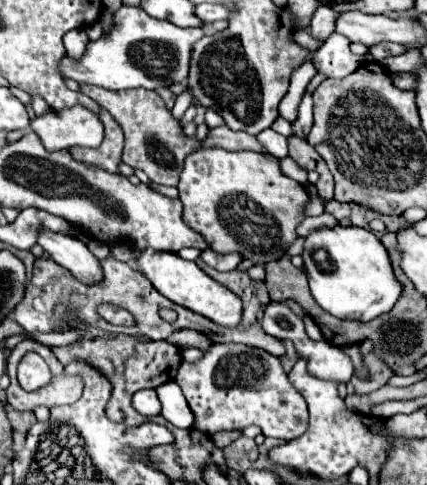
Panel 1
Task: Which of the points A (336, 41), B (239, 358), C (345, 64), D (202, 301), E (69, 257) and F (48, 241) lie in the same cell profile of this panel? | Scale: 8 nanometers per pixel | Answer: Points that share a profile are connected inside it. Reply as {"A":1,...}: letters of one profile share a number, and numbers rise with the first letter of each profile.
{"A":1,"B":2,"C":1,"D":3,"E":4,"F":4}

